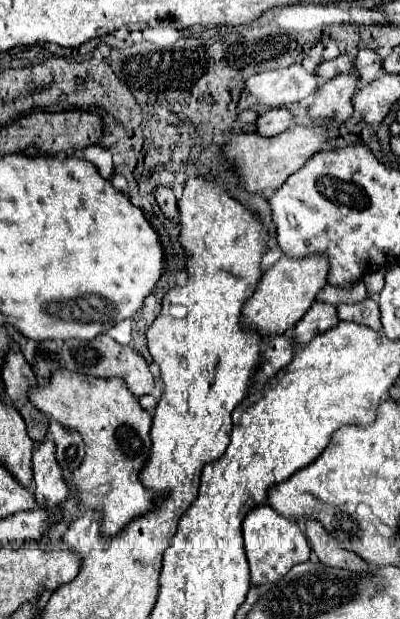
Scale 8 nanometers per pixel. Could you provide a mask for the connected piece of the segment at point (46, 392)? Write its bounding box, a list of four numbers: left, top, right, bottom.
[30,369,156,537]

